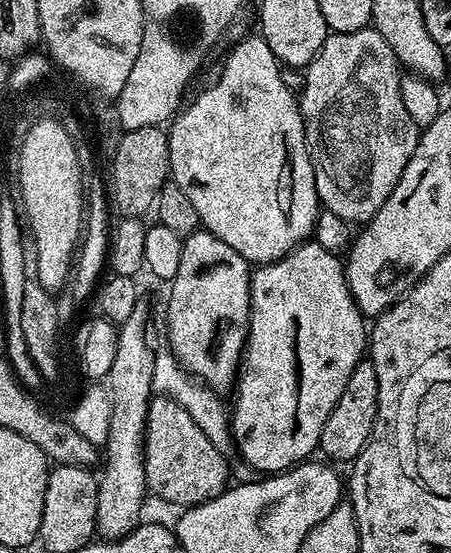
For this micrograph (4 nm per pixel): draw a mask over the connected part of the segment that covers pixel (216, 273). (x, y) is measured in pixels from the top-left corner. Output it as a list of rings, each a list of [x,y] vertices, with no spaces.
[[[200,231],[198,233],[190,233],[183,238],[183,246],[181,247],[181,267],[177,267],[177,275],[169,283],[171,289],[171,298],[167,301],[167,337],[171,340],[169,345],[170,352],[175,354],[175,358],[179,360],[180,365],[191,374],[192,377],[199,378],[200,381],[211,386],[216,391],[230,390],[236,384],[237,378],[241,373],[241,362],[245,352],[247,343],[247,321],[251,318],[251,274],[252,266],[237,251],[233,251],[233,247],[229,247],[229,243],[221,243],[221,239],[217,239],[217,235]]]

